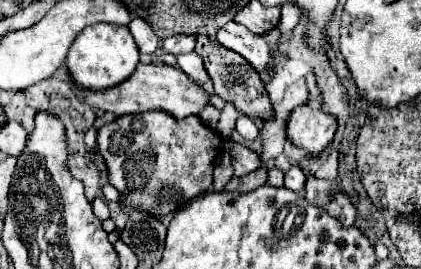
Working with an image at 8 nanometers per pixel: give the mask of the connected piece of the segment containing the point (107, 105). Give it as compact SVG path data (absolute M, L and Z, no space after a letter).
M138 64L134 74L120 86L108 88L104 92L88 92L80 90L86 104L92 108L100 108L104 112L114 112L118 116L126 114L140 114L148 110L162 110L172 114L176 120L188 118L188 116L200 116L202 110L210 104L210 96L206 90L196 84L192 78L188 78L184 72L180 72L176 66L168 64Z

